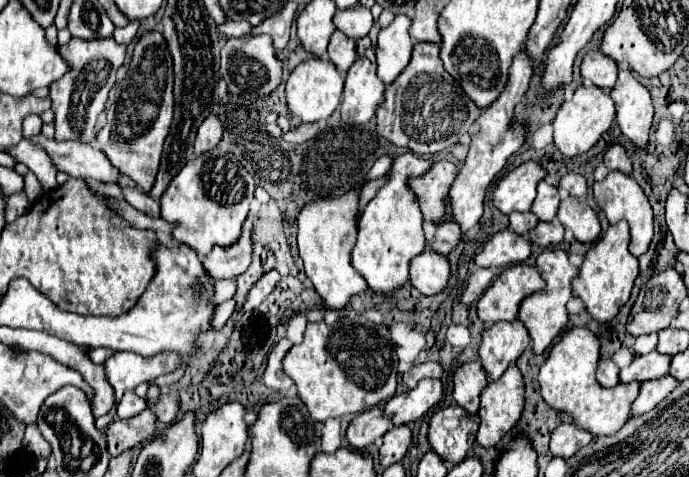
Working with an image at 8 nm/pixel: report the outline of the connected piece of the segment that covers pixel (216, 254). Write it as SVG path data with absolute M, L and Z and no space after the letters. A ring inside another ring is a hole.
M249 228L241 234L241 238L235 244L227 248L215 246L201 262L205 264L209 276L219 280L219 278L237 278L249 268L251 260L253 260L253 242Z

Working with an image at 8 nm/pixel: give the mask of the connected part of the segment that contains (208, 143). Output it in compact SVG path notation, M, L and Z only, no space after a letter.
M209 114L209 116L203 120L203 124L199 126L199 130L197 130L195 144L193 144L195 156L201 156L201 154L213 150L213 148L219 144L221 134L223 134L223 124L221 124L221 120L219 120L215 114Z

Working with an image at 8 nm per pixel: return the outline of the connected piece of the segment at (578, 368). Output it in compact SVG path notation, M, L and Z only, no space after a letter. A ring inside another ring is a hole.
M571 328L551 348L551 354L539 372L539 384L541 396L551 408L571 414L573 420L593 436L613 436L631 418L631 404L639 396L641 382L603 388L595 378L600 358L599 340L587 328Z

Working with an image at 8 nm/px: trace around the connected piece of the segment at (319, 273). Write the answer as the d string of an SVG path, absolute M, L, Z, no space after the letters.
M345 192L343 196L333 200L311 202L303 206L303 210L297 216L299 224L297 242L299 242L299 256L305 264L305 274L311 280L317 294L323 298L323 302L333 310L345 308L351 298L367 290L365 280L351 266L351 250L357 238L357 226L355 226L357 200L359 192Z

